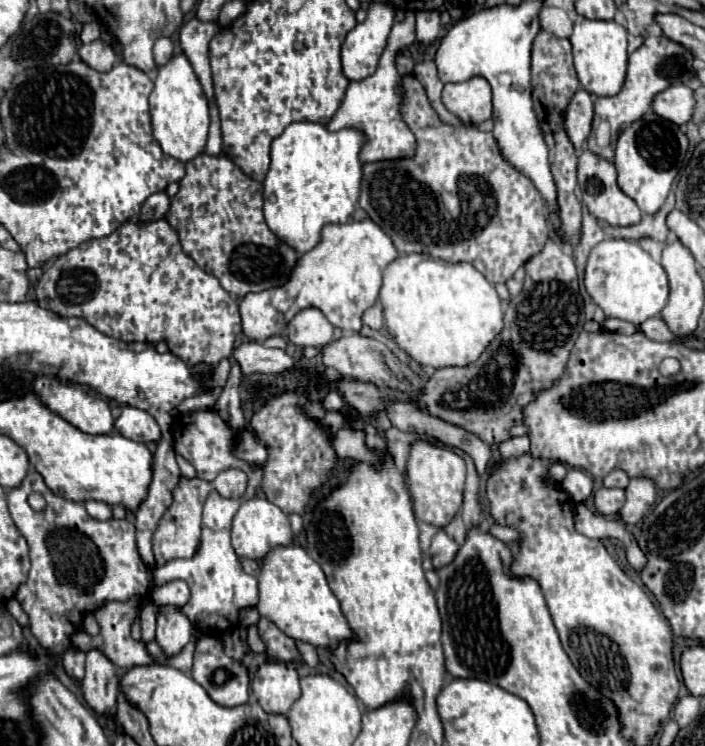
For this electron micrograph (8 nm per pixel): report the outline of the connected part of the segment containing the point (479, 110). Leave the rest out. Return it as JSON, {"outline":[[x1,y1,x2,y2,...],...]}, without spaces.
{"outline":[[477,76,443,88,445,108,465,124,481,124,491,118,491,86]]}

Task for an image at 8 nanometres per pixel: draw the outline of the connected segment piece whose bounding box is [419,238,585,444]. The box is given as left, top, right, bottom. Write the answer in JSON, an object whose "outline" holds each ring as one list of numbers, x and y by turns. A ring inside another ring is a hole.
{"outline":[[547,240,541,254,533,256,525,264,525,286,519,296,511,298,509,310,505,310,505,328,489,348,481,354,481,358,463,368,441,368,437,370,425,384,421,406,429,410,433,416,449,420,473,434,477,434,487,444,499,444,509,438,509,426,521,424,521,408,537,396,539,390,549,388,557,376,565,370,569,352,583,330,585,314,583,314,583,300,577,286,577,274,571,252,567,252,559,242]]}

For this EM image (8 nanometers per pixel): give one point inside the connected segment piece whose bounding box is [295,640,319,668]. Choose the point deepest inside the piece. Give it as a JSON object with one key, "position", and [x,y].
{"position":[306,650]}

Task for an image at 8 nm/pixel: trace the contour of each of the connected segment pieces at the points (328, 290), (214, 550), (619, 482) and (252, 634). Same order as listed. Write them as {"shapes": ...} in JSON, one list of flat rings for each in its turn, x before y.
{"shapes":[[[373,220,323,226,319,244,299,256,285,284,263,292,249,292,239,300,243,334,253,342,265,342,283,332,289,320,303,308,319,308,335,328,359,332,363,326,363,312,377,302,383,270,397,256,389,236,385,236]],[[217,490,209,492,203,506,203,534,199,550,189,560,171,560,161,568,153,570,155,580,185,580,191,588,191,600,181,608,181,612,191,620,191,624,209,636,221,636,239,622,239,612,257,604,257,578,243,572,237,554,231,546,231,520,241,506,241,498,223,498]],[[613,470,603,478,605,488,627,488,627,484,629,484,629,476,623,470]],[[255,626,249,628,249,638,247,638,247,642,249,642,251,652,255,652,255,654,265,654,265,644,261,642,261,638,259,638]]]}

